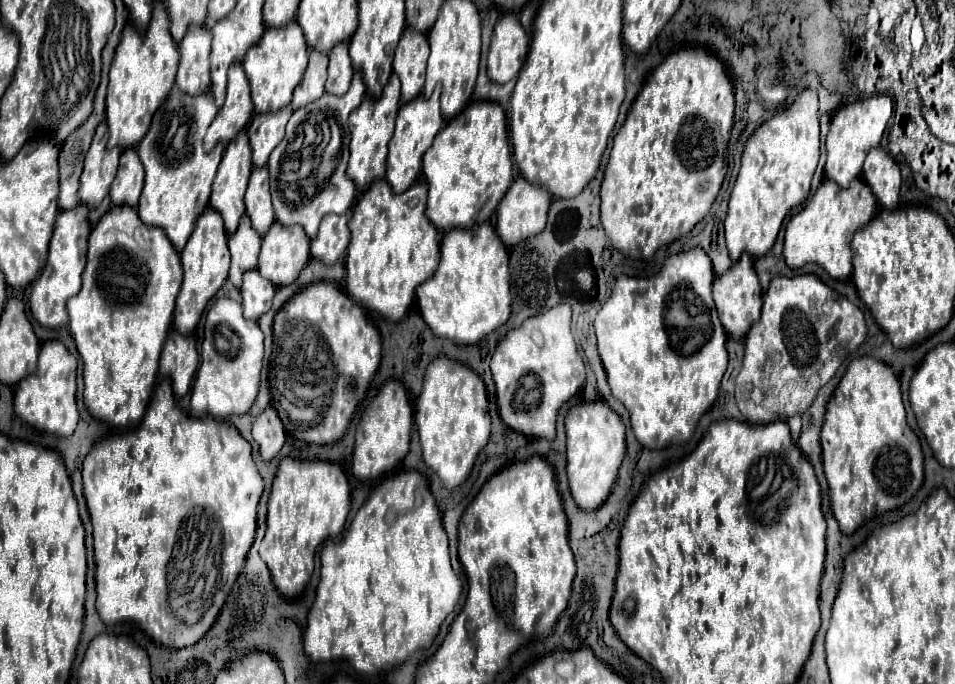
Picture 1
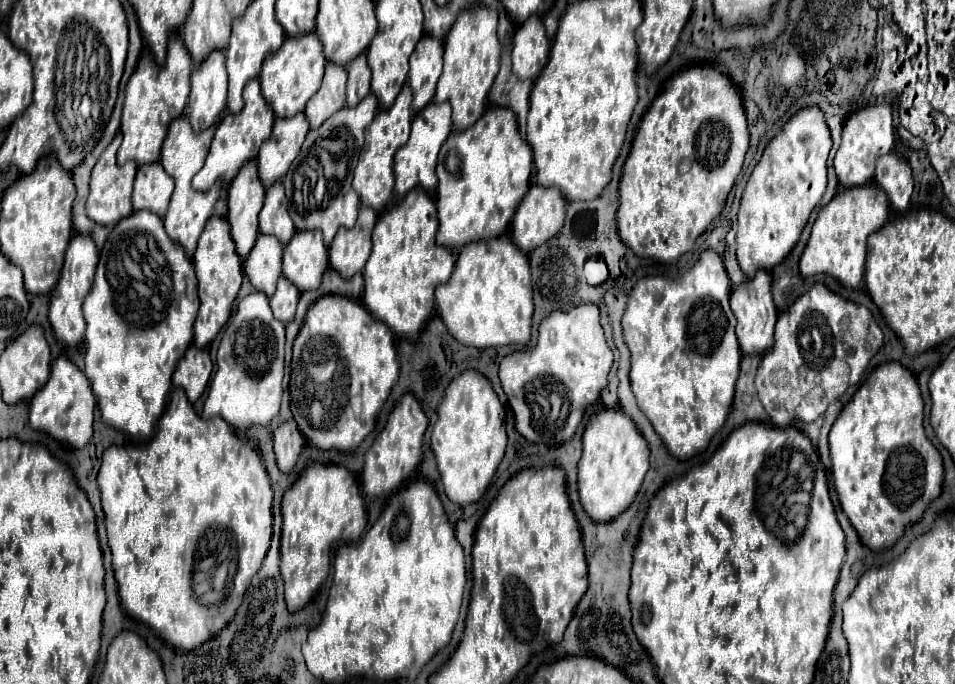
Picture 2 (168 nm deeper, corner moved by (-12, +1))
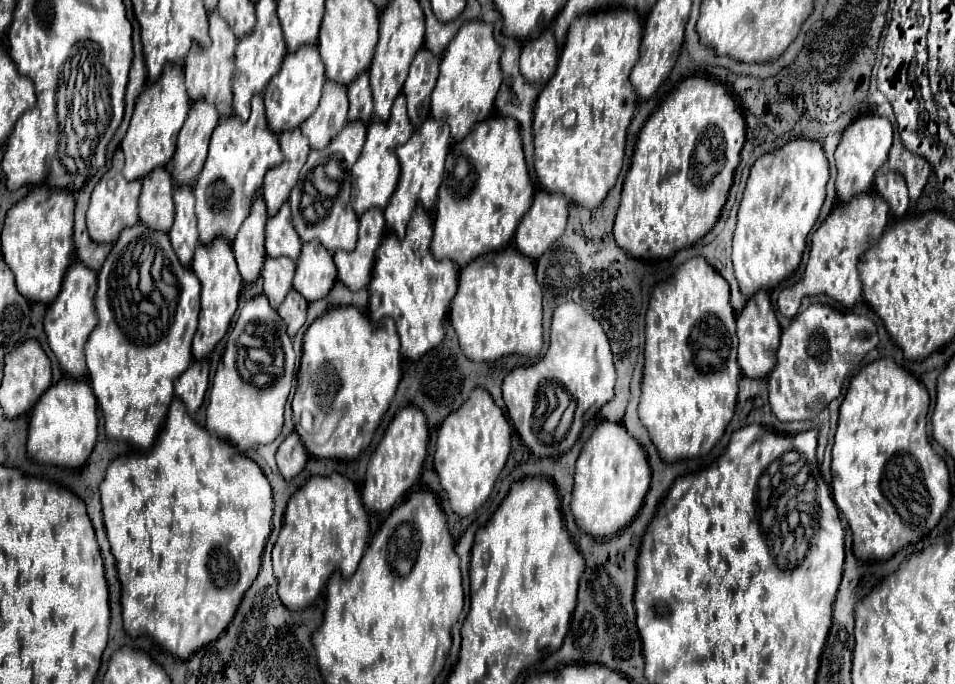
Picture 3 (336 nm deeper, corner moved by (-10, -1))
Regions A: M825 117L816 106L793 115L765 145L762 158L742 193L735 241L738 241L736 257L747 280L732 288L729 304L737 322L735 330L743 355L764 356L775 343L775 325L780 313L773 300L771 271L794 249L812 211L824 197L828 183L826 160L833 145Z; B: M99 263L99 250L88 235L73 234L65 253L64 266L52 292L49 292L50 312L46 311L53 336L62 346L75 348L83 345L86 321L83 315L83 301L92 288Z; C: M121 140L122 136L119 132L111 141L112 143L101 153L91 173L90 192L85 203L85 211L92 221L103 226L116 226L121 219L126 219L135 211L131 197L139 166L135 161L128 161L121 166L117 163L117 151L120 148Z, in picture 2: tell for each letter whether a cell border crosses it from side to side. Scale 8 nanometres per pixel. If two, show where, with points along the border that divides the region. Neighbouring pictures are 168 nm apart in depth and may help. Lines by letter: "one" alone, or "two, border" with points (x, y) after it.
A: two, border (770, 272), (761, 268), (747, 279)
B: one
C: one

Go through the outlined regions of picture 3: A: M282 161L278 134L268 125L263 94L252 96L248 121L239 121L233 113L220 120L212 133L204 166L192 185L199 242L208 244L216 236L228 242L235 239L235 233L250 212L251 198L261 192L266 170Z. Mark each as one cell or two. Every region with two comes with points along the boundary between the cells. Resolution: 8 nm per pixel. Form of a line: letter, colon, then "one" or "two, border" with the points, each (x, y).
A: one

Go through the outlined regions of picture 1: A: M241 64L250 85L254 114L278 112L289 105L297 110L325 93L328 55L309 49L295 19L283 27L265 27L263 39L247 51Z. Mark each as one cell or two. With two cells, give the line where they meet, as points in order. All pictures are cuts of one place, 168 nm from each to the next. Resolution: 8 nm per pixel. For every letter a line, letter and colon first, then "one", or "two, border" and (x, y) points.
A: two, border (309, 49), (302, 78), (292, 93), (291, 104)

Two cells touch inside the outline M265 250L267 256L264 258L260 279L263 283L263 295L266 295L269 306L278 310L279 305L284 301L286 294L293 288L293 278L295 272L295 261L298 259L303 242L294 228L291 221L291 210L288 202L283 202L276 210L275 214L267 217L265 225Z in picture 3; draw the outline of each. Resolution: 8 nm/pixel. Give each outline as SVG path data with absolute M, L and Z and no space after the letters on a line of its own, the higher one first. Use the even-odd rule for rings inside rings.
M283 202L275 214L267 217L263 245L269 257L286 256L294 261L298 259L303 242L291 221L288 202Z
M266 256L264 258L260 279L264 285L263 295L266 295L269 306L278 310L286 294L293 288L294 272L295 261L289 257Z

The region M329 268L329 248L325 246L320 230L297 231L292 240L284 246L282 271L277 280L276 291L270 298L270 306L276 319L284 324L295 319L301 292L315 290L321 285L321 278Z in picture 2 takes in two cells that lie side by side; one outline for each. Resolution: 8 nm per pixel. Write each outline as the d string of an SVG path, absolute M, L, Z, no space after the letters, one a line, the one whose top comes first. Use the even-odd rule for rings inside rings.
M320 230L297 231L284 246L283 277L296 284L299 291L320 287L321 278L329 268L329 248Z
M280 276L277 280L276 291L270 298L270 306L276 319L284 324L295 319L301 291L286 277Z

